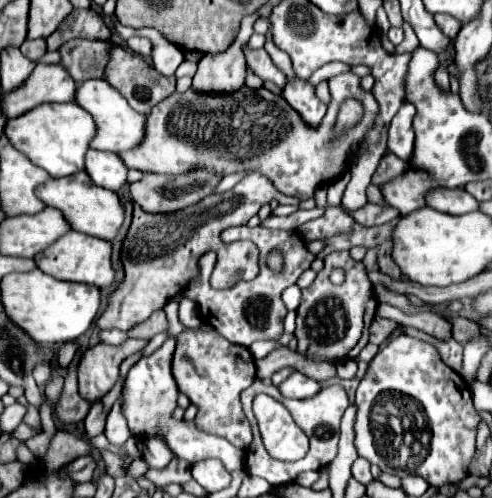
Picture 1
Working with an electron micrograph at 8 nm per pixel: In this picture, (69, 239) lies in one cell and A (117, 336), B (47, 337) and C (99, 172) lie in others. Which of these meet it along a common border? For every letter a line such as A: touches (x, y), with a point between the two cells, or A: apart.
A: apart
B: touches (66, 280)
C: apart

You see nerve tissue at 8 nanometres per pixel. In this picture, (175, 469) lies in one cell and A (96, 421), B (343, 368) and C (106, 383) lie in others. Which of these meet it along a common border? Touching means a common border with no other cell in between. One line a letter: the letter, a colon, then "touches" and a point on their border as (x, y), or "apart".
A: apart
B: apart
C: apart

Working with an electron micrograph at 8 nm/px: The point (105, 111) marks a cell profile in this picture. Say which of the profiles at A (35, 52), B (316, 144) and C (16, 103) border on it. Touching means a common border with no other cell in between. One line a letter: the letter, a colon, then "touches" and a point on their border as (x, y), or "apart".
A: apart
B: touches (142, 138)
C: touches (76, 93)

